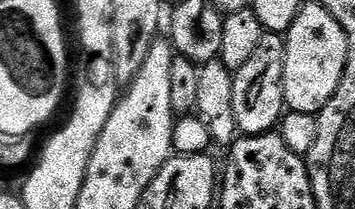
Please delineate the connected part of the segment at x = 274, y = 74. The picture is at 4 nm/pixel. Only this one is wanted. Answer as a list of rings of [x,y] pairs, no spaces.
[[[265,33],[250,61],[232,76],[233,111],[237,132],[245,135],[267,135],[279,124],[286,111],[284,102],[284,40],[279,34]]]

